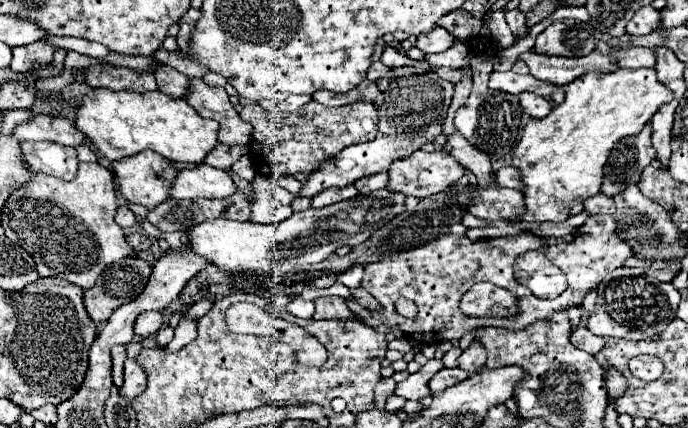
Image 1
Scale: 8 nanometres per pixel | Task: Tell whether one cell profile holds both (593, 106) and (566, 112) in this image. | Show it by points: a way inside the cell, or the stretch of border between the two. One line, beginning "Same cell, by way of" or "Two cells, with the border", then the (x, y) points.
Same cell, by way of (581, 114)

